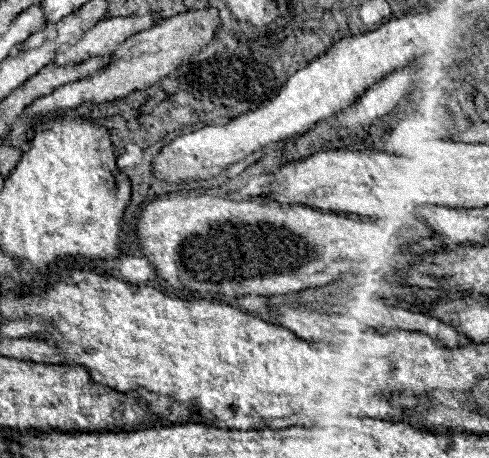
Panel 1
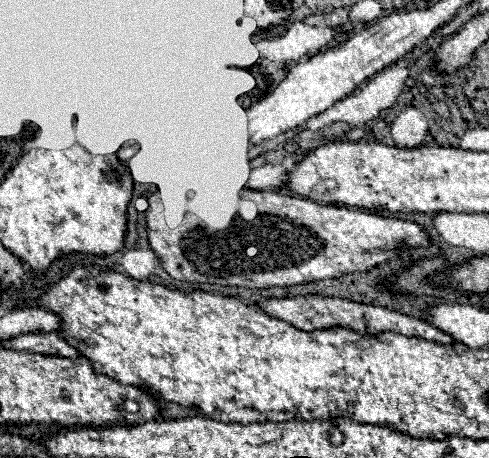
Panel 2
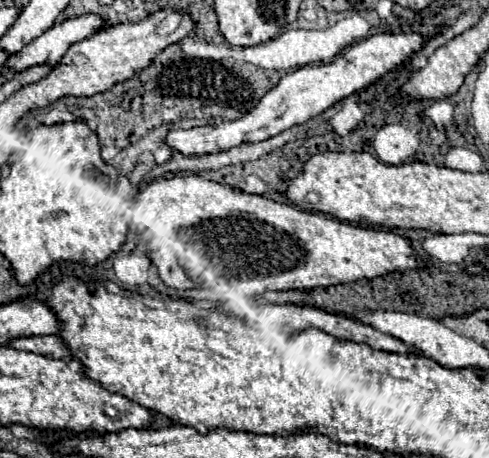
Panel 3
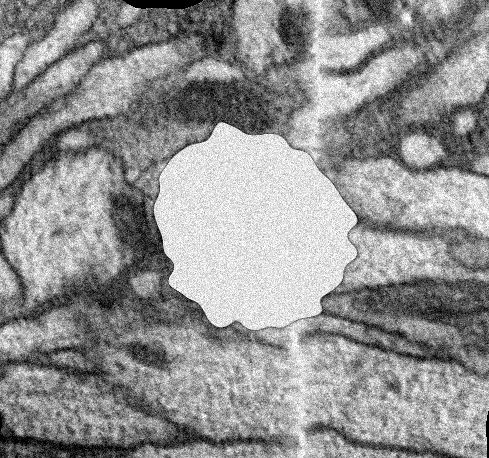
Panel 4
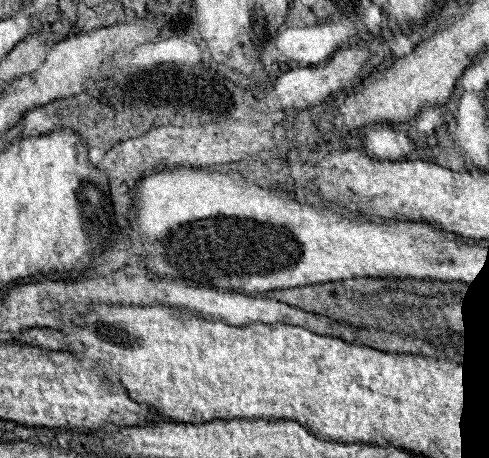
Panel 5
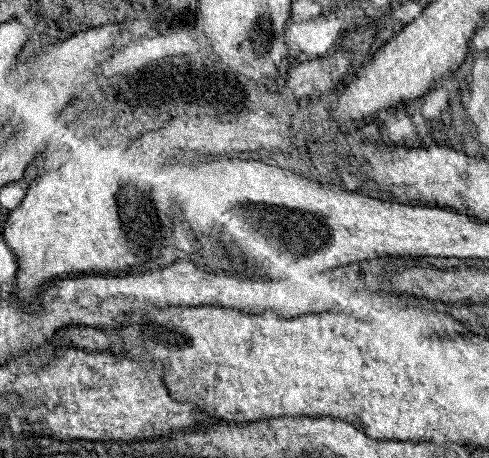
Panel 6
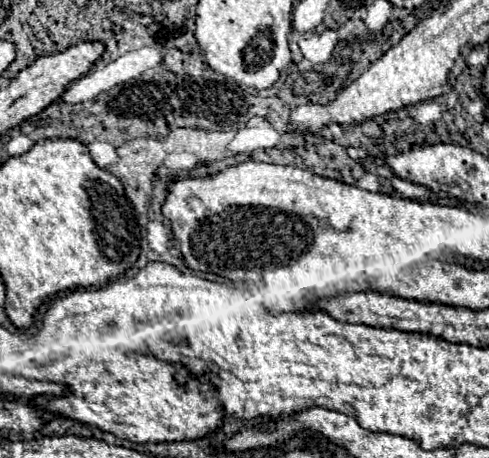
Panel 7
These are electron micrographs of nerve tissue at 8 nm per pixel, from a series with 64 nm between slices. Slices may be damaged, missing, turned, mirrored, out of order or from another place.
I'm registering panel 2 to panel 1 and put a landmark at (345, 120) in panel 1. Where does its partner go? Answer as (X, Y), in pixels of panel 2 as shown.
(347, 113)

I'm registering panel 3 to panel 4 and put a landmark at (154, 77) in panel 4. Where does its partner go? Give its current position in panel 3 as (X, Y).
(130, 56)

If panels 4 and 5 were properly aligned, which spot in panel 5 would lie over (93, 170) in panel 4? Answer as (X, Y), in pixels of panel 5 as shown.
(59, 149)

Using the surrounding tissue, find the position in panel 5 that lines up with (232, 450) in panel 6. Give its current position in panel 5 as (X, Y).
(186, 451)

